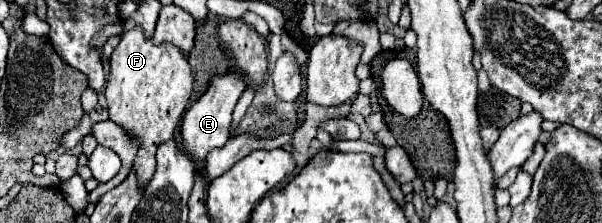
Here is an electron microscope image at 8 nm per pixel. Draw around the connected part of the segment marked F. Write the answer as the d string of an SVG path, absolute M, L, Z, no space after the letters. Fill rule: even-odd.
M139 27L127 31L111 55L111 73L105 85L109 119L129 133L139 143L137 157L131 171L137 173L139 189L145 191L155 173L155 149L175 135L177 125L187 109L187 101L193 93L191 67L173 45L153 45L143 37Z

